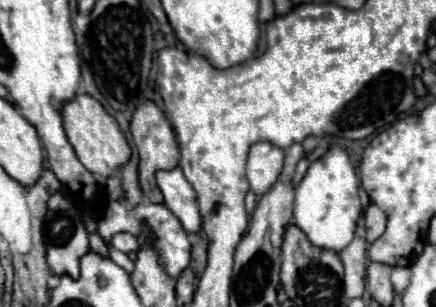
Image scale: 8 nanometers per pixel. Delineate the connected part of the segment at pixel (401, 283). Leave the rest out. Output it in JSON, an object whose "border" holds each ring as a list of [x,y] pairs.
{"border":[[[394,266],[392,268],[392,284],[396,286],[396,288],[406,288],[408,286],[408,282],[410,282],[410,268],[406,266],[406,268],[402,268],[402,266]]]}

